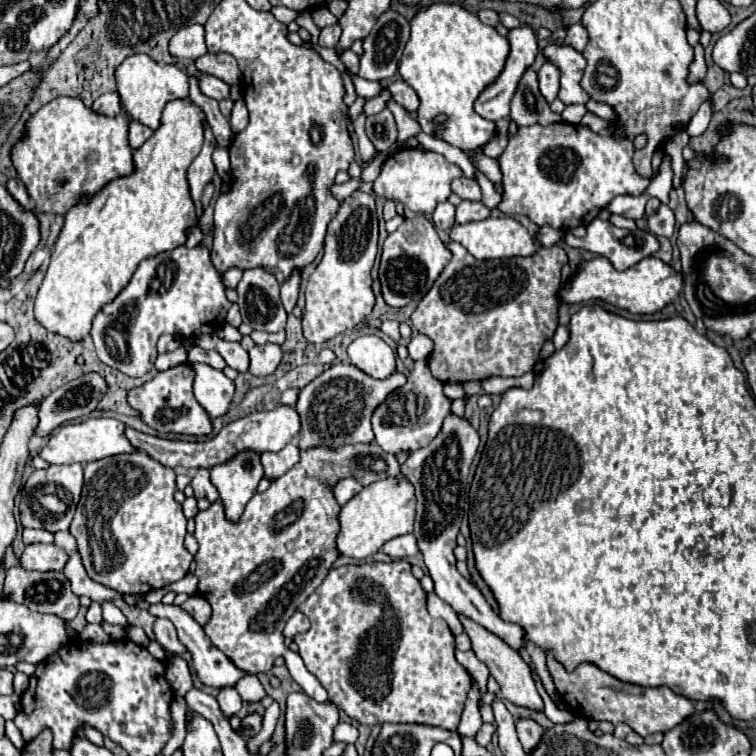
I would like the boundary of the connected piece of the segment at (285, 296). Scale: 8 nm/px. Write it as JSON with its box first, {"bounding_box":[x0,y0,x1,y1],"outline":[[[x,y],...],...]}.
{"bounding_box":[281,271,301,313],"outline":[[[293,271],[293,275],[289,275],[289,279],[285,279],[285,283],[281,283],[281,301],[283,301],[283,307],[287,313],[291,313],[297,303],[299,283],[301,283],[301,271]]]}

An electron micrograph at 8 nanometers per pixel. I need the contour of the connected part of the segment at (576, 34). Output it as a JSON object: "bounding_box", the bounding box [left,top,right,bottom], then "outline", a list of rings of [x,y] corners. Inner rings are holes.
{"bounding_box":[563,23,587,53],"outline":[[[579,23],[571,25],[571,27],[567,29],[567,35],[565,35],[565,41],[563,41],[563,43],[581,53],[581,51],[585,49],[585,45],[587,45],[587,31],[585,31],[585,27],[579,25]]]}

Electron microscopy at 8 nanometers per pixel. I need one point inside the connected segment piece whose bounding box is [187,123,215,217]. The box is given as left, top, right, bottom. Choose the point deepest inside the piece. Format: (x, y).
(201, 171)

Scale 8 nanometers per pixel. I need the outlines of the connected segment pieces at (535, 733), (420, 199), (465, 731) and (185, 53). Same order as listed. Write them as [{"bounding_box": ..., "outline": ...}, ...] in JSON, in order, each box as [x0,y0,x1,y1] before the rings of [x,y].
[{"bounding_box":[515,719,543,755],"outline":[[[519,719],[515,725],[517,725],[517,733],[523,749],[527,751],[527,755],[531,755],[533,747],[537,747],[537,743],[543,737],[543,727],[531,719]]]},{"bounding_box":[373,149,463,217],"outline":[[[399,149],[397,153],[387,157],[381,175],[373,183],[373,191],[379,197],[401,201],[413,213],[423,213],[429,217],[435,211],[437,203],[447,201],[447,197],[451,195],[451,189],[449,189],[451,181],[461,175],[463,171],[457,165],[449,163],[439,153],[433,153],[433,151],[423,153],[419,149]]]},{"bounding_box":[457,679,483,737],"outline":[[[473,679],[473,685],[469,689],[469,695],[467,695],[467,701],[465,701],[465,709],[463,709],[463,715],[461,715],[461,723],[459,723],[459,729],[457,729],[463,737],[475,737],[479,727],[483,725],[481,715],[479,715],[479,697],[481,697],[479,685]]]},{"bounding_box":[169,25,205,61],"outline":[[[189,25],[179,29],[169,41],[169,49],[173,49],[173,57],[177,61],[195,61],[205,55],[205,33],[201,25]]]}]

